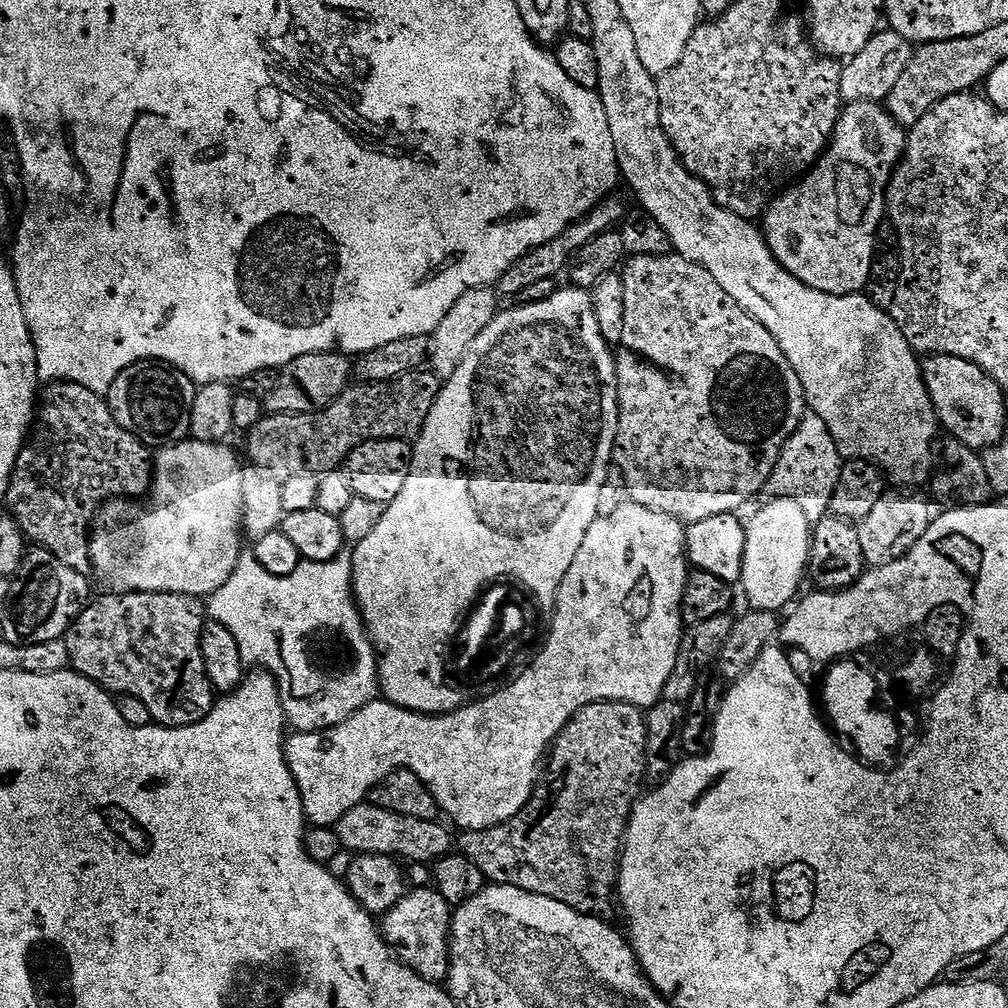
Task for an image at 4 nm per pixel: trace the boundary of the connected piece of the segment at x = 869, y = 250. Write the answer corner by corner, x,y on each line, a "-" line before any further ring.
879,103
850,104
841,111
826,151
815,167
803,177
804,181
822,196
820,216
818,212
814,212
814,208
810,214
812,204
804,200
800,190
794,190
794,194
785,191
777,195
762,217
764,239
768,241
774,258
783,268
790,270
794,278
801,280
808,288
835,296
855,296
863,293
870,278
872,261
878,252
878,233
886,220
888,182
904,154
905,143
905,129
901,128

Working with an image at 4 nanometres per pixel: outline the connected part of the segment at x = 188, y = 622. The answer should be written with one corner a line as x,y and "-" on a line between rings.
165,592
107,595
101,600
93,599
69,628
66,643
71,667
117,697
142,698
142,702
150,706
150,714
157,725
185,728
205,720
212,713
214,703
214,689
206,674
206,662
202,658
202,634
206,623
205,601
199,596

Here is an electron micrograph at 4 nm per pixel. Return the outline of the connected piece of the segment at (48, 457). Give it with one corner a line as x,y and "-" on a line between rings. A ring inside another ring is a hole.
63,382
49,388
38,408
38,423
20,450
12,480
68,480
84,492
100,492
105,501
145,497
155,477
149,445
122,427
101,393

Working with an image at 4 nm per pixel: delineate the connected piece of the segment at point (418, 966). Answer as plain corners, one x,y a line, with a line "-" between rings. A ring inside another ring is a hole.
435,887
409,891
382,917
382,931
397,960
433,982
449,979
449,943
454,908

